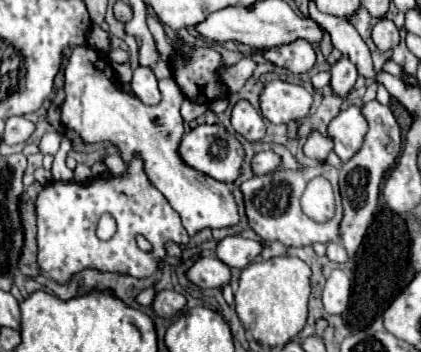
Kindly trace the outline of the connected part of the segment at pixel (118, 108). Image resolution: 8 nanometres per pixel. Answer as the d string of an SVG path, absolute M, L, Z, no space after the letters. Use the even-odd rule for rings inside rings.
M76 46L72 50L72 56L70 56L68 66L66 66L66 84L64 84L64 90L66 90L66 98L64 98L64 104L62 104L64 126L68 130L76 132L84 142L112 142L120 150L122 160L126 160L126 162L132 160L138 154L146 164L144 168L146 168L146 174L148 174L150 182L166 196L170 206L180 214L182 224L184 224L184 228L190 236L196 236L204 228L214 230L214 228L236 226L240 222L240 216L238 216L238 204L232 196L230 184L218 182L218 180L186 166L182 162L182 158L178 156L178 144L180 144L180 138L184 134L182 116L180 116L180 104L184 100L182 92L176 88L176 100L160 100L160 104L148 106L148 104L140 102L136 96L122 92L116 86L112 74L110 74L110 80L108 80L108 74L110 74L108 72L108 60L102 54L96 54L96 50L92 50L90 46L86 46L86 48Z

